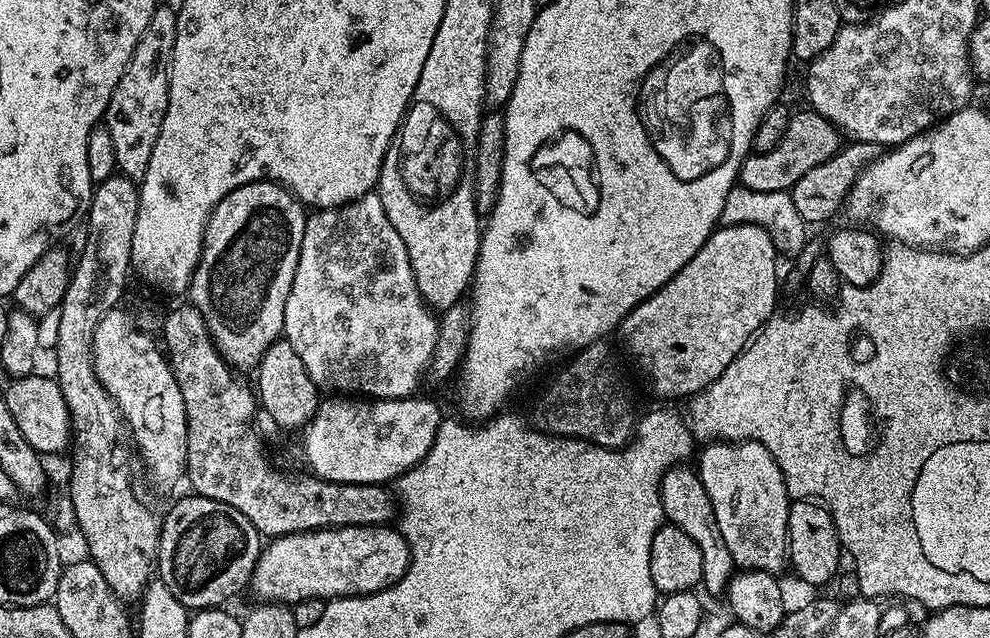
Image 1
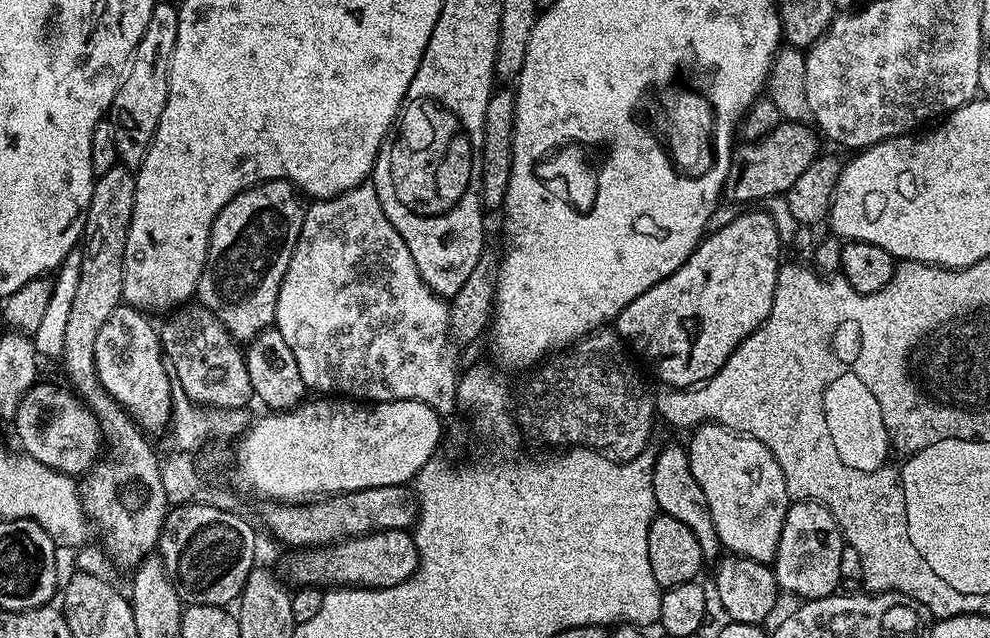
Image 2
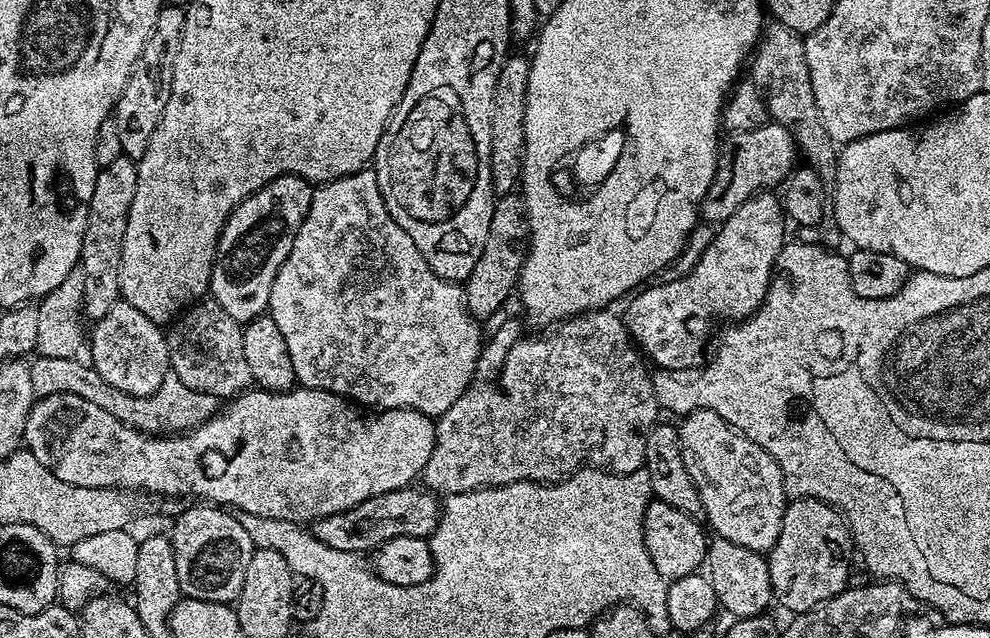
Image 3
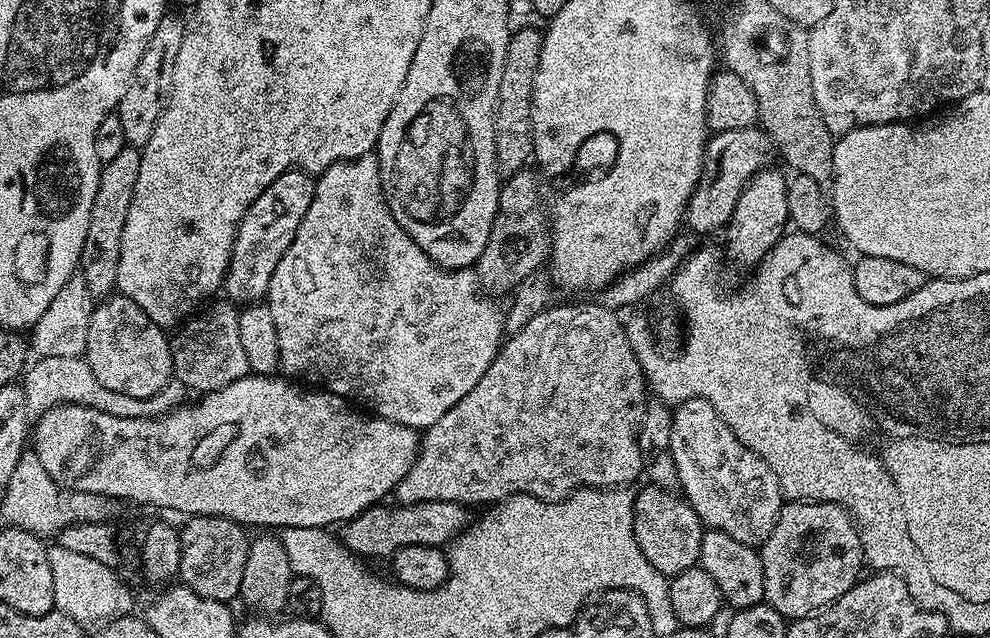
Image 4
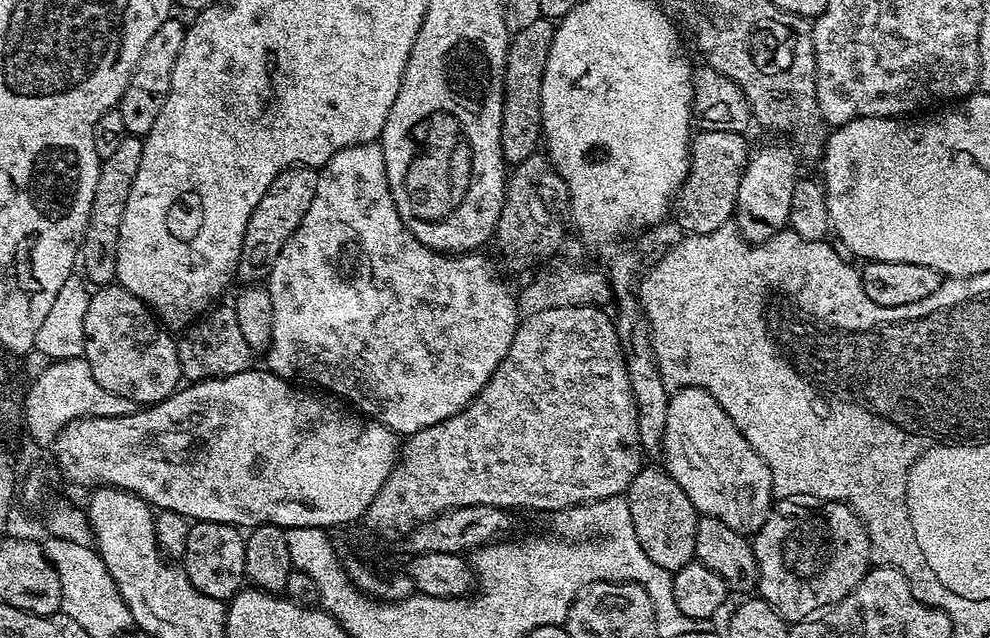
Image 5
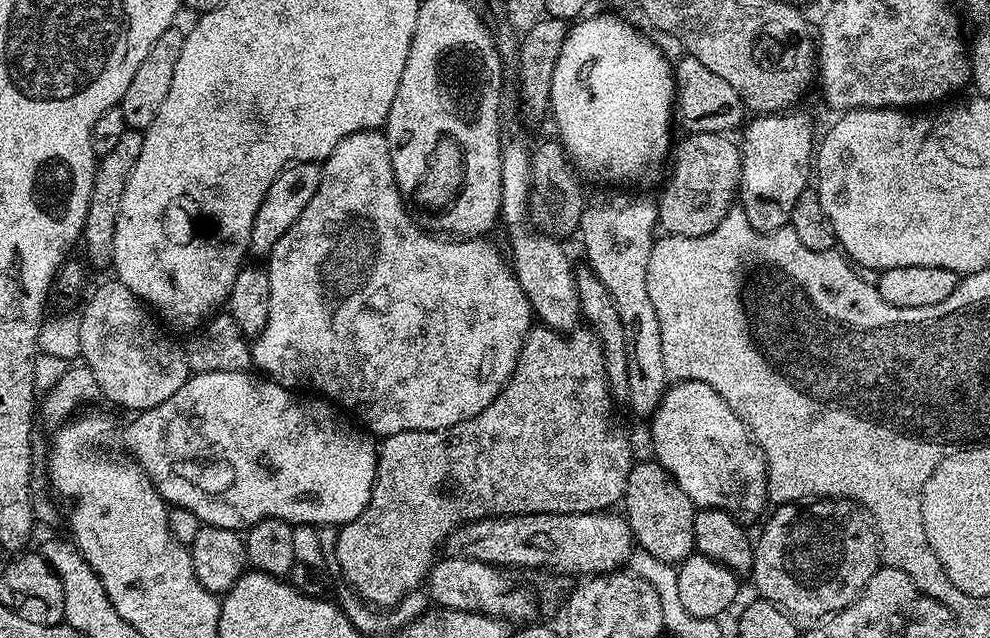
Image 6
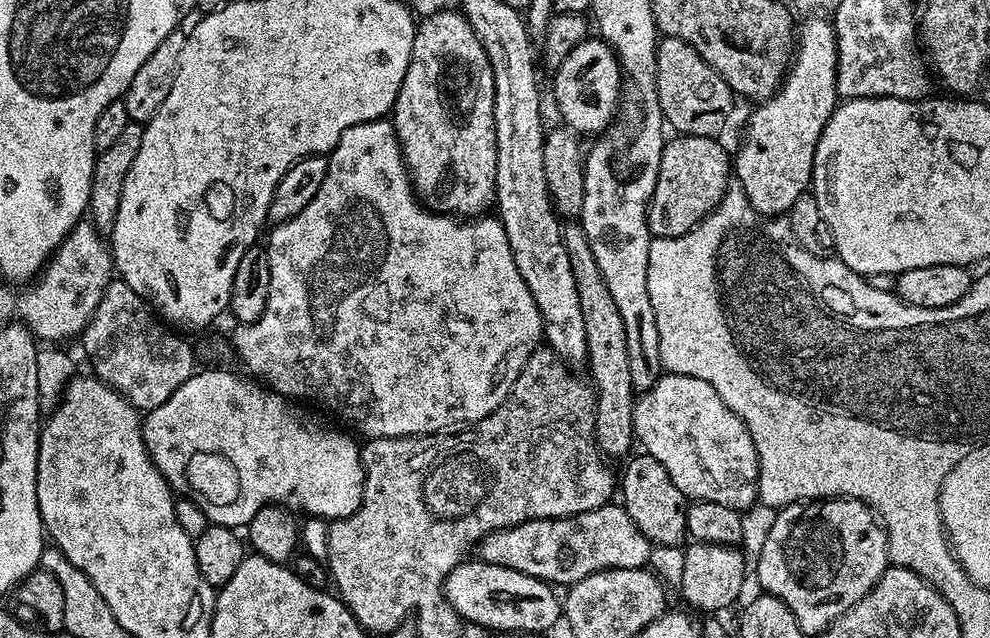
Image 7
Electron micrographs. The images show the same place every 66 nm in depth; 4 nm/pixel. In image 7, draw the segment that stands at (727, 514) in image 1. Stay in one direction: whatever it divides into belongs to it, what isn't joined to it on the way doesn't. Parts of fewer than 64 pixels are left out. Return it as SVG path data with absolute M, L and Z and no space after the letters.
M661 375L650 391L639 393L632 431L639 447L641 444L647 455L666 466L670 478L674 478L674 486L689 501L719 502L741 514L757 503L760 463L756 443L744 420L718 398L718 390L710 382L689 376Z

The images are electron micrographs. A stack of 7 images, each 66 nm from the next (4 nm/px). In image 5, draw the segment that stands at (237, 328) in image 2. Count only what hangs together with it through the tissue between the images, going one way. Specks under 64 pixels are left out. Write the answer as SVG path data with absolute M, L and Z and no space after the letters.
M307 166L287 168L270 186L270 190L258 202L254 214L250 214L250 222L246 226L246 238L242 242L240 255L239 279L244 282L267 281L270 270L274 266L274 258L282 254L282 246L298 230L302 218L306 218L306 210L310 210L310 202L314 202L314 190L318 190L319 171Z

